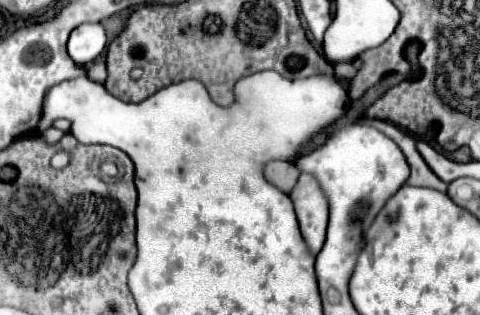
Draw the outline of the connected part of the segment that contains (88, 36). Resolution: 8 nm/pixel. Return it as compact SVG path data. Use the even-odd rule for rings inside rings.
M85 23L79 25L67 43L67 51L71 55L71 59L83 67L89 61L95 61L103 49L107 45L107 35L101 23Z

